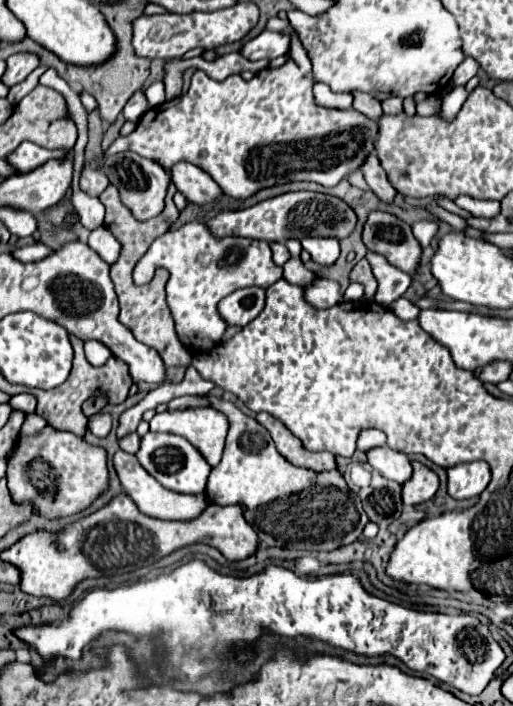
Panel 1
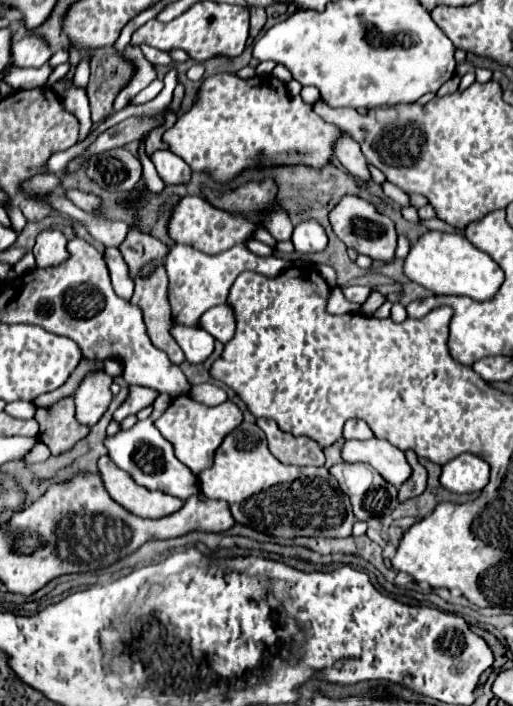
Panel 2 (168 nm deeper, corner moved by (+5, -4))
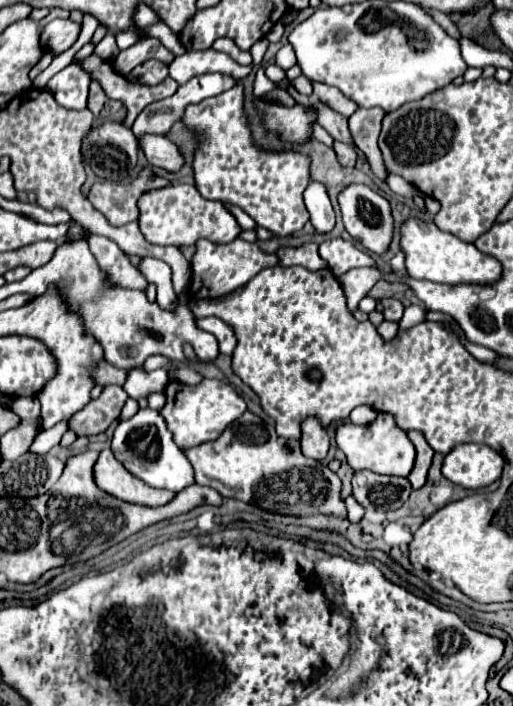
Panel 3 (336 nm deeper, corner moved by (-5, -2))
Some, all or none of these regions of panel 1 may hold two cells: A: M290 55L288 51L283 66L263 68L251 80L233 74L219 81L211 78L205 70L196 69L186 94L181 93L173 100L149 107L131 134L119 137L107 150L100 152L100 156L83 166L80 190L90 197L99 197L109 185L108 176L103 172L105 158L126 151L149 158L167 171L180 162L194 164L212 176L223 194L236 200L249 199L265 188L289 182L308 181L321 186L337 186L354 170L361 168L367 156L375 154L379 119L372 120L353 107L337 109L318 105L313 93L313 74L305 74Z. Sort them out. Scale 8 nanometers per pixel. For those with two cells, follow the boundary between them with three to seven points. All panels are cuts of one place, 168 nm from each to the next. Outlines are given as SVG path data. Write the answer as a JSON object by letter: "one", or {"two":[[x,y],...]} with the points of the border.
{"A":"one"}

